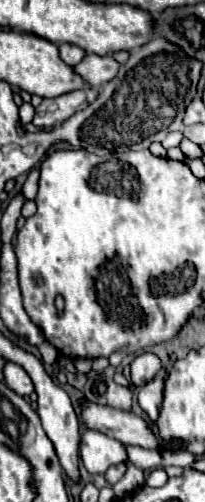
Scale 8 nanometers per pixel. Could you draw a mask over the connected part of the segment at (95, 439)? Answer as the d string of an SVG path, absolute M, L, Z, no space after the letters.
M85 430L79 450L83 464L91 474L105 474L109 466L129 460L125 444L121 444L119 440L111 440L109 436L103 436L103 432L95 430Z

